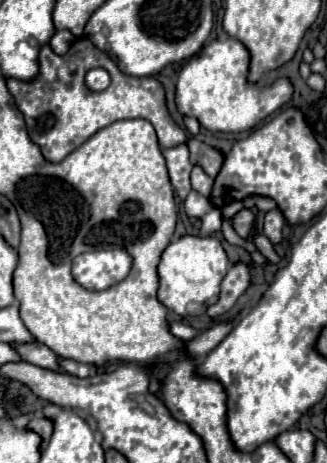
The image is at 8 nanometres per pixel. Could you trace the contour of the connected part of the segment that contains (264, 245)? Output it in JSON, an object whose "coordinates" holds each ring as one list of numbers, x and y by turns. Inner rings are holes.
{"coordinates":[[258,234,258,236,254,238,254,242,256,242,258,250,260,250,260,252,262,252,262,254,264,254,264,256,266,256,266,258,272,262,272,264,278,264,278,262,281,260,280,256,278,256,278,254,275,252,272,242,270,242,268,238,264,238,264,236,260,236,260,234]]}

